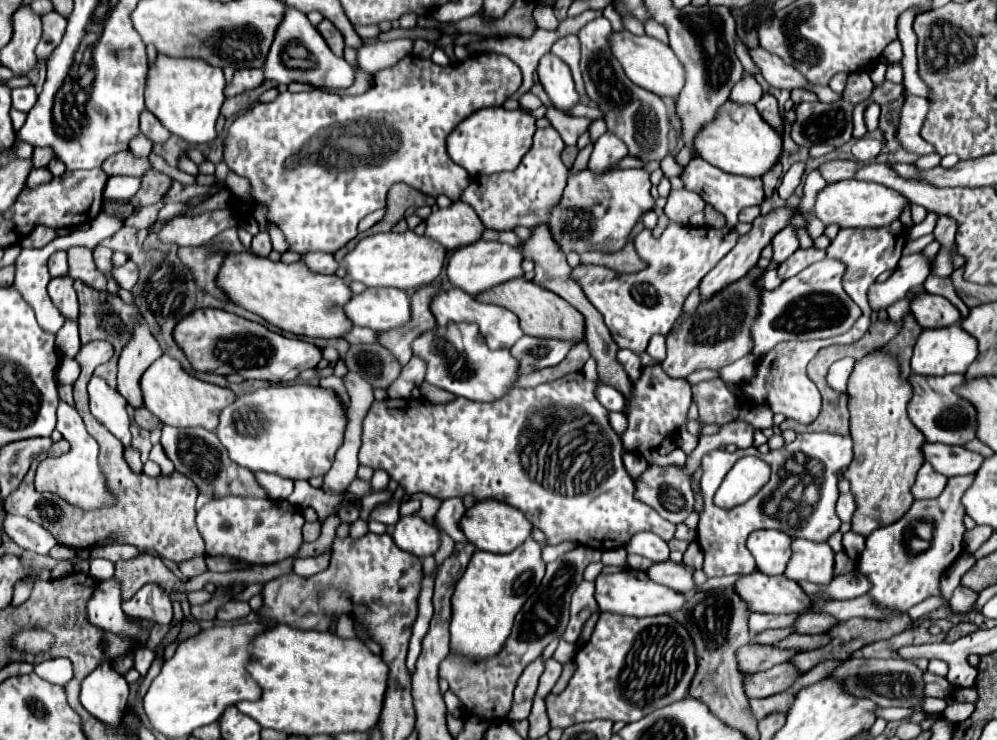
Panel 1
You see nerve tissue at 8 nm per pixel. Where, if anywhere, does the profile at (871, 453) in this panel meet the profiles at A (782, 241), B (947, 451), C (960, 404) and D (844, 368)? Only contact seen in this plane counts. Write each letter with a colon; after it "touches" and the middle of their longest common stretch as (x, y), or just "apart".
A: apart
B: touches (923, 452)
C: touches (908, 413)
D: touches (849, 376)

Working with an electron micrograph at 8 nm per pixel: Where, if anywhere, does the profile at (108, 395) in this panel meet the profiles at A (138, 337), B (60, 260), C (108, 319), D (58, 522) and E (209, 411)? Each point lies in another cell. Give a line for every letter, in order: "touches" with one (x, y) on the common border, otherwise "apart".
A: touches (122, 395)
B: apart
C: touches (105, 379)
D: touches (111, 432)
E: apart

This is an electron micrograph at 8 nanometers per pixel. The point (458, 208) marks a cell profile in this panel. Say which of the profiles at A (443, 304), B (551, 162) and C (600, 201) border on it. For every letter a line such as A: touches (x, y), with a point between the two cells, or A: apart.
A: apart
B: touches (474, 212)
C: apart

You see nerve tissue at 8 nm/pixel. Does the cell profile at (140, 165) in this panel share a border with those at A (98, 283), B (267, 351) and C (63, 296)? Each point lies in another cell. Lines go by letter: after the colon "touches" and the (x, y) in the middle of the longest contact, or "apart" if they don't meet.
A: apart
B: apart
C: apart

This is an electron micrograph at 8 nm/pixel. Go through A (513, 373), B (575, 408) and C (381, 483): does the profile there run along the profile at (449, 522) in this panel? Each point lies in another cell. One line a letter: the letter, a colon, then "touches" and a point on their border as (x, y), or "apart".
A: apart
B: touches (451, 497)
C: apart

